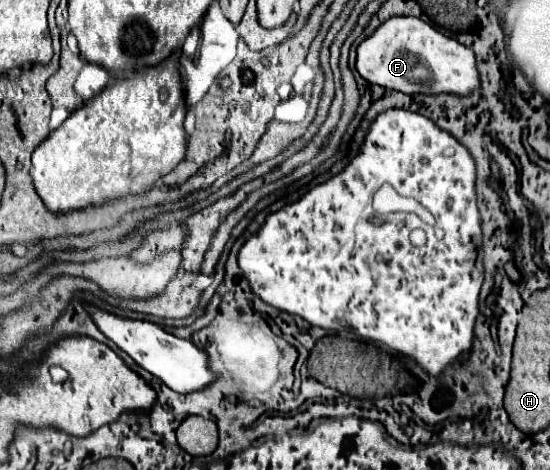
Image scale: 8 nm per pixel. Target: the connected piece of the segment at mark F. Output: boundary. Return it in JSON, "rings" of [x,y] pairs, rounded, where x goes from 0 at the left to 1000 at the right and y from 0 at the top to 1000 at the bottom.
{"rings":[[[711,36],[649,104],[653,160],[700,189],[718,189],[740,202],[853,202],[871,189],[875,168],[860,104],[838,96],[831,83],[805,74],[780,49],[758,36]]]}

